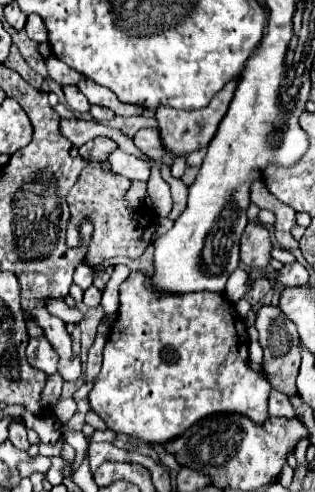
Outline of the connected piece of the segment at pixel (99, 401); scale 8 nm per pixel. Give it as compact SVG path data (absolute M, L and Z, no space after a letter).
M130 272L120 284L120 308L110 326L110 336L104 346L102 370L88 394L92 410L114 432L162 444L184 434L198 420L212 414L240 414L256 424L268 420L270 382L266 374L250 368L248 332L242 316L222 292L190 292L190 294L160 294L154 292L152 276Z

